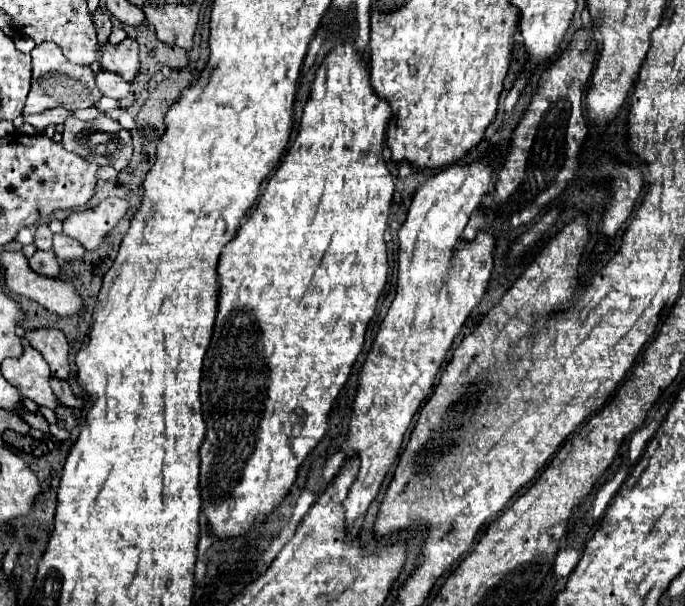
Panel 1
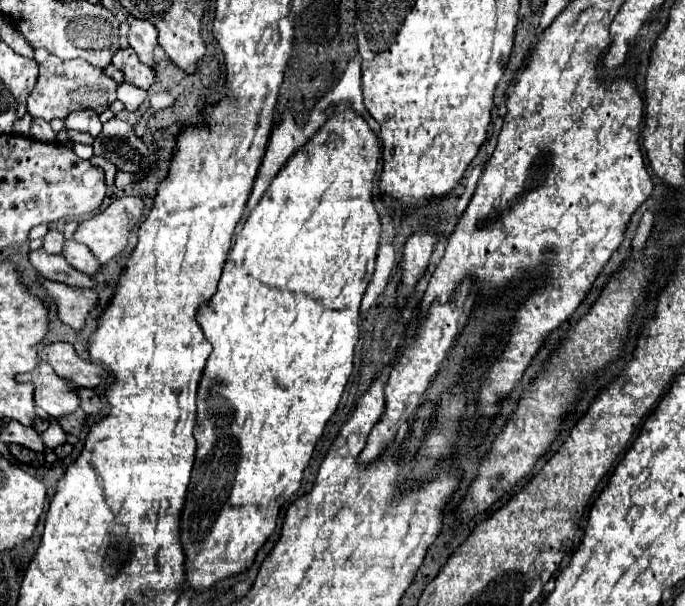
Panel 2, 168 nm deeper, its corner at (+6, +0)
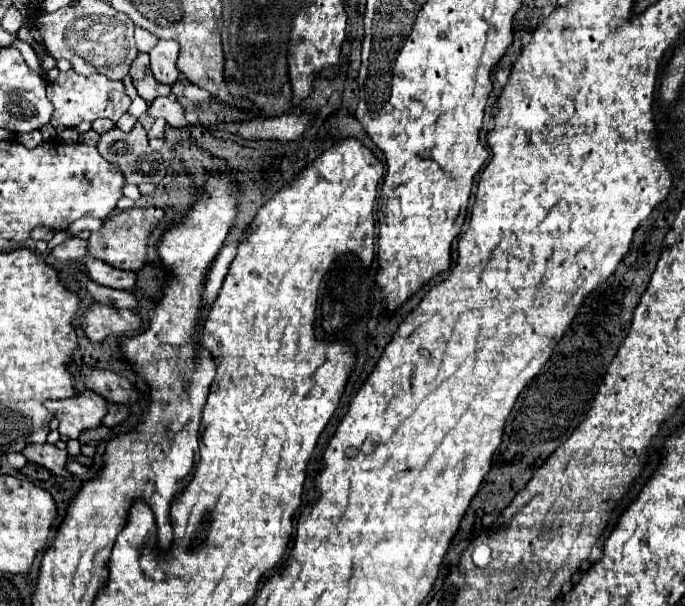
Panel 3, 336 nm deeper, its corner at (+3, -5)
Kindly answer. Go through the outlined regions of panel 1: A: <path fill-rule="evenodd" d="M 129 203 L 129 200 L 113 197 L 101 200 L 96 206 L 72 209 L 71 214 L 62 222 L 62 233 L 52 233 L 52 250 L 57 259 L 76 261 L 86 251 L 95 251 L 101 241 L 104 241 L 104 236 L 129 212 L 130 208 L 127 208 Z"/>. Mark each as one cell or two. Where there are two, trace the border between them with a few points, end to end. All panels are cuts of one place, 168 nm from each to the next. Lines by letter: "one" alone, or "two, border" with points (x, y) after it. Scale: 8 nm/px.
A: two, border (62, 233), (75, 239), (86, 250)

